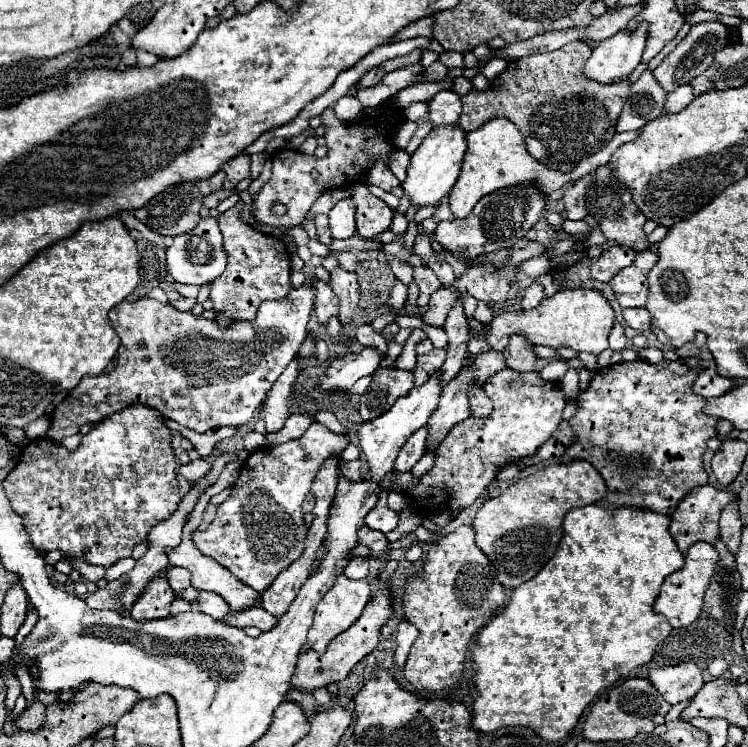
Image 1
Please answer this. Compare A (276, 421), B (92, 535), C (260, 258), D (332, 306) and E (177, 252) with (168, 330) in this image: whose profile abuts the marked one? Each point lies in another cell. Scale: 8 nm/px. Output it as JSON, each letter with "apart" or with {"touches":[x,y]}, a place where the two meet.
{"A":{"touches":[276,380]},"B":{"touches":[132,404]},"C":{"touches":[256,312]},"D":{"touches":[313,295]},"E":"apart"}

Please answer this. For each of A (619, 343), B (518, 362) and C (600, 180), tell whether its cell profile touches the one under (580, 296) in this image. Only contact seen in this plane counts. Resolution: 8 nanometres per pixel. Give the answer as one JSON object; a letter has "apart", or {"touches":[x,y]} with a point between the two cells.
{"A":{"touches":[608,335]},"B":{"touches":[520,335]},"C":"apart"}

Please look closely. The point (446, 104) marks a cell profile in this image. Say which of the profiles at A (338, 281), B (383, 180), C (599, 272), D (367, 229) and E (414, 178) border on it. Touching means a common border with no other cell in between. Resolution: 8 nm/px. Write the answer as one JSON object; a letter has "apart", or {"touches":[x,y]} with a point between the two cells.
{"A":"apart","B":"apart","C":"apart","D":"apart","E":{"touches":[445,124]}}

